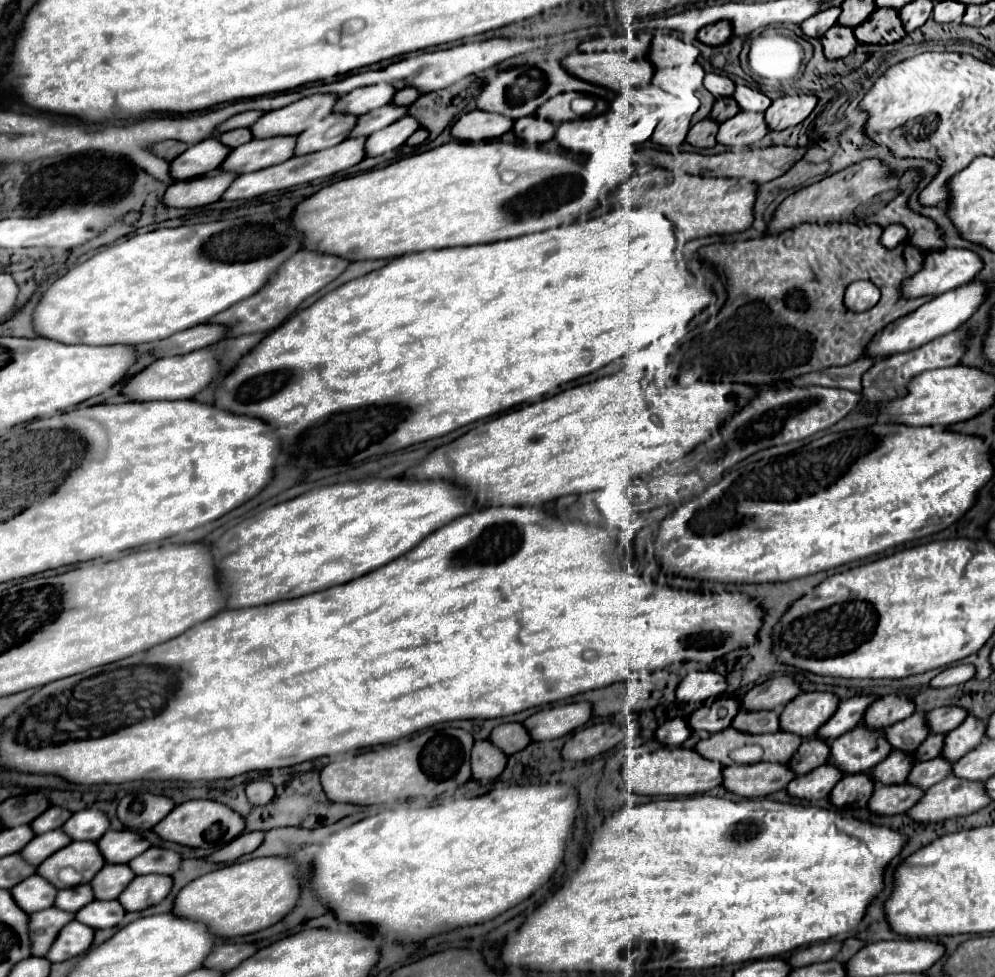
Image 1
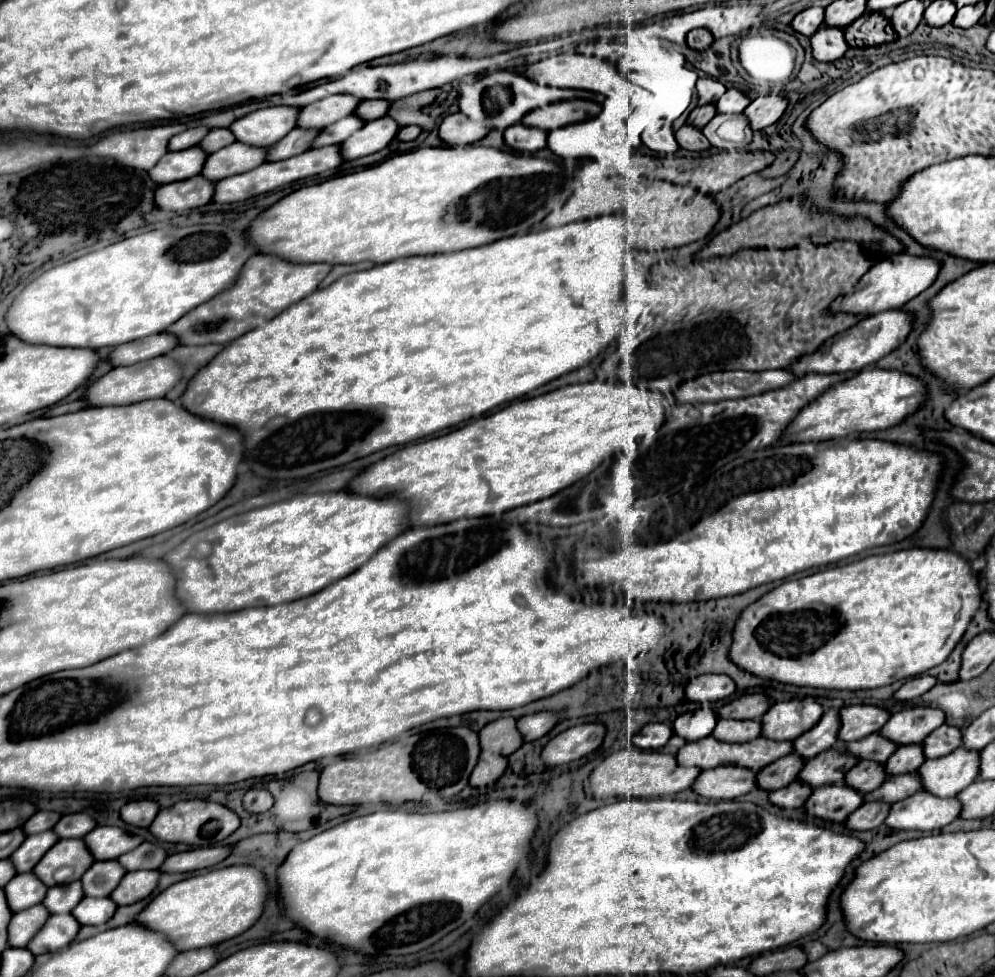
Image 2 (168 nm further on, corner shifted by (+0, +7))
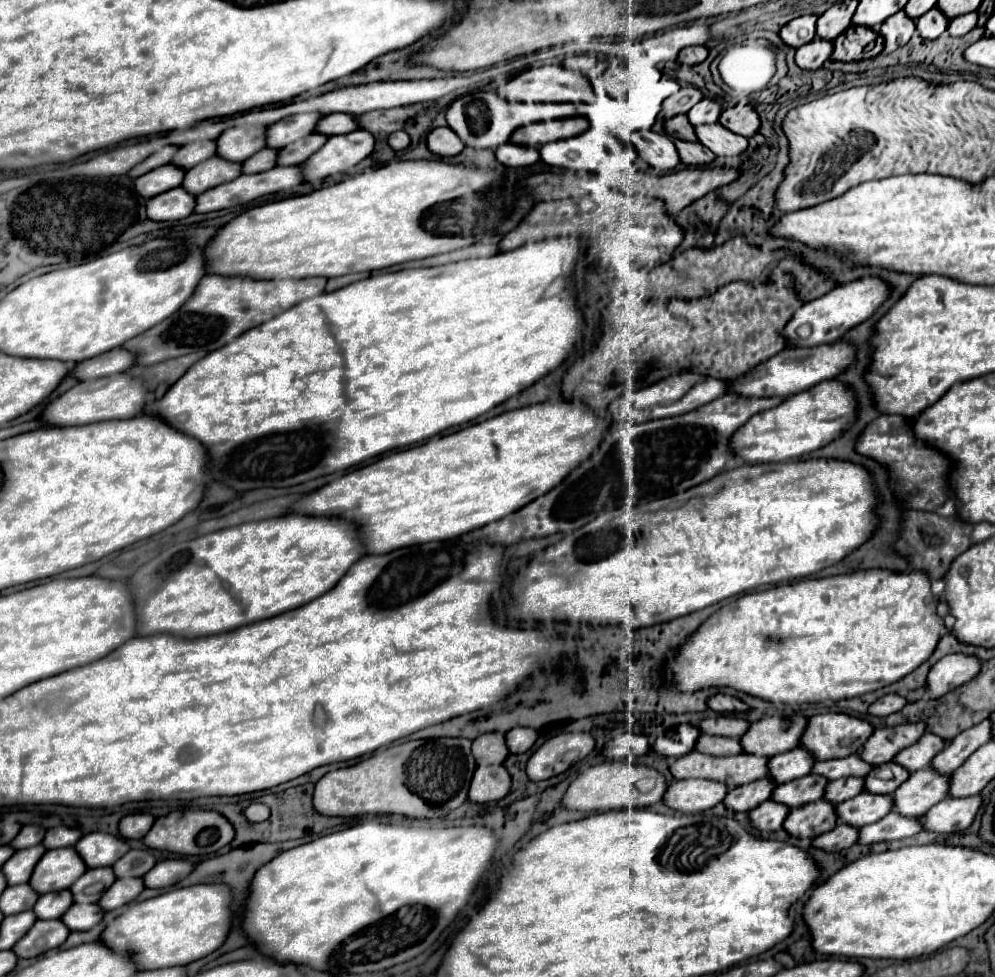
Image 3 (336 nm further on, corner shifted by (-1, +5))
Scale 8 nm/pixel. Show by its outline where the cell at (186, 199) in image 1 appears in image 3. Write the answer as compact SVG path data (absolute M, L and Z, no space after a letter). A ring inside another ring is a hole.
M183 187L169 189L147 201L147 217L153 221L179 221L195 211L197 197Z

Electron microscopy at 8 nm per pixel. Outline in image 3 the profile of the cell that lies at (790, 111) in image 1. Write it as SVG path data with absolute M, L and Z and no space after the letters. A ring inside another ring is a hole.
M739 101L737 105L727 107L723 111L723 117L719 119L719 123L723 123L733 133L751 137L759 129L759 113L751 101Z

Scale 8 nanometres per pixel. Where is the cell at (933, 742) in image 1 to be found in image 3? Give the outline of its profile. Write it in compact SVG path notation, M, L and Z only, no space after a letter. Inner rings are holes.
M893 761L881 763L873 767L873 771L865 777L865 789L871 793L893 793L905 779L909 771Z

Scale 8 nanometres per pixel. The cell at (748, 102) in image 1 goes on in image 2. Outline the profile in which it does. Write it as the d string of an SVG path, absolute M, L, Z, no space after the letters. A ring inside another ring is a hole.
M728 89L718 101L716 101L716 113L742 113L750 99L738 91L738 89Z

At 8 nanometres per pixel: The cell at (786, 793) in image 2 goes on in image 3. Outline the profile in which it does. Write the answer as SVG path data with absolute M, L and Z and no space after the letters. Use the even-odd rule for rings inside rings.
M767 799L767 801L763 801L759 807L755 807L749 813L749 819L759 829L775 831L775 829L779 829L783 825L787 813L789 813L789 807L787 805L783 805L779 801L773 801L773 799Z

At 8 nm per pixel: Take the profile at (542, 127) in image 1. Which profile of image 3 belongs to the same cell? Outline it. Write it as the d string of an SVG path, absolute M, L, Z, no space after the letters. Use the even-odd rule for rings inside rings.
M507 141L505 145L497 147L497 159L507 167L527 167L539 161L539 149Z

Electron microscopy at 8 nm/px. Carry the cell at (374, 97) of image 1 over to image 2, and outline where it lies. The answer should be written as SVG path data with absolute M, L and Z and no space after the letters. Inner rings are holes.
M330 95L326 99L314 101L300 109L296 127L326 127L334 123L334 119L342 119L342 115L352 115L360 99L352 95Z

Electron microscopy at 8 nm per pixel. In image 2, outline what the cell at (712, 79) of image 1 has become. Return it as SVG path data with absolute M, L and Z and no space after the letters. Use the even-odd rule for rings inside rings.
M702 75L698 81L696 81L696 97L698 97L698 105L706 105L706 103L714 103L720 99L720 95L724 95L726 87L708 77L708 75Z

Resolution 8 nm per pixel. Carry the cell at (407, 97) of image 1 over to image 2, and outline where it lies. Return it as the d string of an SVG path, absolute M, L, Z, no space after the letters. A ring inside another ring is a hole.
M374 99L374 101L360 101L360 105L356 107L354 113L362 115L362 119L366 119L366 121L374 121L374 119L386 115L388 105L390 105L388 101L378 101L378 99Z

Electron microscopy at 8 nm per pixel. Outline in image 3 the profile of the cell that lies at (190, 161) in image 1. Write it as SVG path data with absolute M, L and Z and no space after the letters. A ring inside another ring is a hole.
M161 165L141 177L135 179L135 191L145 197L151 199L155 197L155 193L165 193L167 189L173 189L175 185L181 185L185 177L185 169L177 167L177 165Z

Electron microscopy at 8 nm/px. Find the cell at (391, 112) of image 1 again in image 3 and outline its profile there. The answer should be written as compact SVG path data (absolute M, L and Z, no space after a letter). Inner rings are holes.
M311 133L309 137L303 137L279 151L279 165L297 165L307 161L315 151L319 151L327 143L329 135L323 133Z

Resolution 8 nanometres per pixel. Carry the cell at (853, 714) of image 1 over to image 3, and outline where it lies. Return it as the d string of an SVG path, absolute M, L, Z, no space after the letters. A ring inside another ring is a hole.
M795 747L793 751L771 757L771 779L777 783L787 783L797 777L811 773L815 763L815 755L805 747Z

